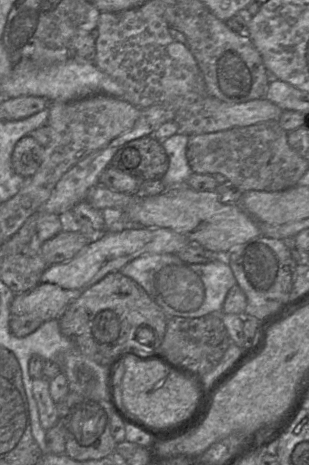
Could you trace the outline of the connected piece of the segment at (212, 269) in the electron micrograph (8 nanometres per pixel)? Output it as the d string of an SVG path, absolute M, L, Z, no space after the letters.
M177 254L142 255L120 271L139 283L168 317L199 318L220 314L229 290L237 284L225 257L219 256L209 263L192 264L180 259Z

